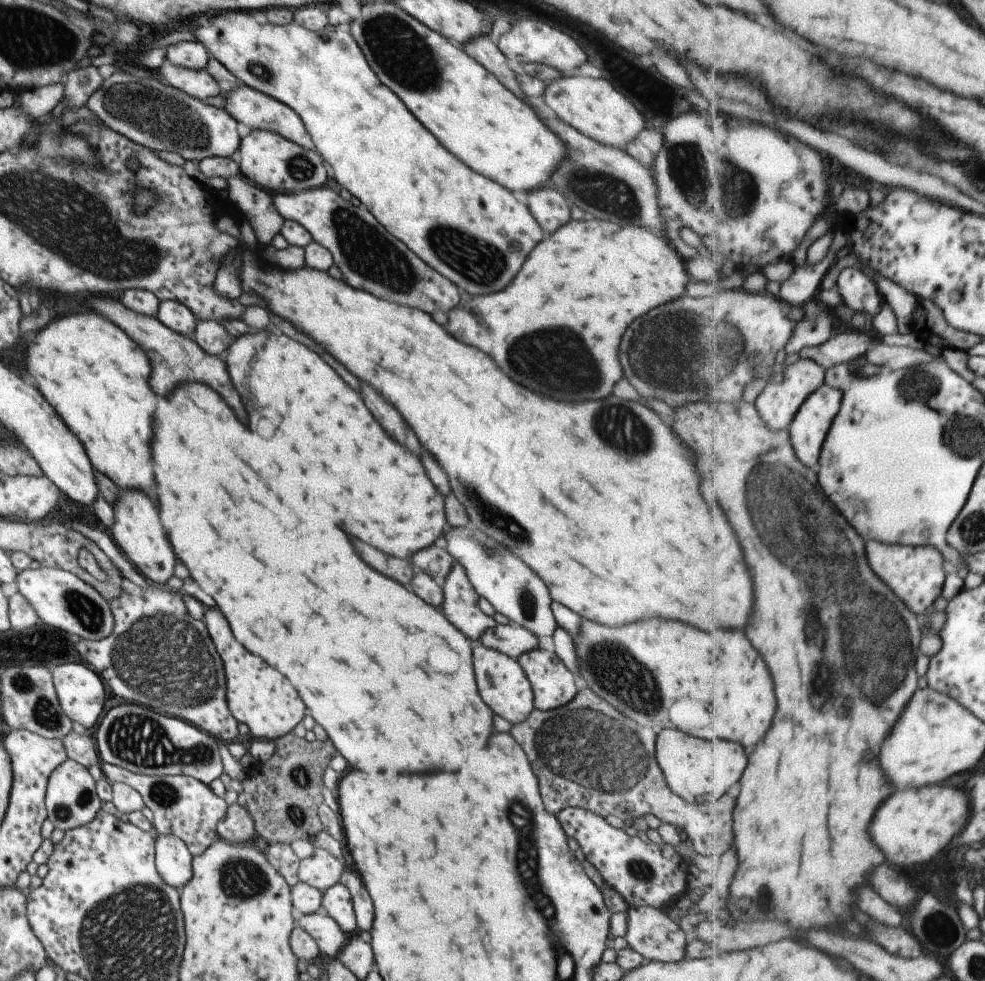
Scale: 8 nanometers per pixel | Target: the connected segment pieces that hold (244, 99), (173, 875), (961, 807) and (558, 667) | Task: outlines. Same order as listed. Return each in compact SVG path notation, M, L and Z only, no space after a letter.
M241 86L236 88L236 90L230 90L230 92L223 92L224 98L226 98L226 106L224 110L234 117L234 120L237 122L242 122L246 124L250 130L261 130L261 131L270 131L283 136L285 139L288 139L306 150L315 151L314 142L310 138L308 130L302 119L286 104L274 100L271 96L266 96L262 92L258 92L253 88Z
M174 834L155 837L155 864L160 878L172 888L180 889L193 876L193 856L188 846Z
M938 784L928 786L922 790L906 790L894 794L878 812L878 820L874 820L874 842L890 856L890 862L896 866L914 866L926 864L936 858L956 834L962 832L968 820L968 796L952 786Z
M549 645L521 654L517 661L530 681L538 710L560 708L577 695L574 673Z

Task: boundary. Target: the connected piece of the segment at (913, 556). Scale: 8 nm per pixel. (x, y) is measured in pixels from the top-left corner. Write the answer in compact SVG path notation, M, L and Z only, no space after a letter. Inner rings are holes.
M868 542L868 556L872 568L880 574L890 588L920 617L923 618L936 600L945 592L948 575L944 568L945 553L934 546L894 545L884 542Z

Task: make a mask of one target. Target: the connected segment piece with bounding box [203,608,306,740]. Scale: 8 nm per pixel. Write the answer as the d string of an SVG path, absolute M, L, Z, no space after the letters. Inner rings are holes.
M214 608L206 612L208 614L204 614L203 621L224 664L226 700L232 716L238 722L246 724L254 738L275 740L290 733L297 724L302 722L306 712L304 702L300 700L296 690L288 684L288 680L280 672L270 668L262 658L246 652L246 648L238 644L238 640L234 640L222 612Z

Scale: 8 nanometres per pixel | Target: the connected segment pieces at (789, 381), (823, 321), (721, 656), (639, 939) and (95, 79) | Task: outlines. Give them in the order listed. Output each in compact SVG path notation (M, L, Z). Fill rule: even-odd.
M800 358L786 368L780 378L771 380L756 400L757 406L770 428L786 431L792 427L802 405L822 386L827 384L827 368L810 358Z
M817 299L810 300L802 306L804 318L796 324L794 338L790 340L786 348L787 354L800 353L803 348L824 346L826 342L834 338L831 337L832 331L835 330L834 325L838 323L834 322L834 317L830 314L830 307L819 304Z
M583 619L580 636L573 643L580 676L586 680L588 688L618 712L638 722L638 726L650 720L650 727L656 732L662 728L678 728L704 740L736 740L746 744L752 756L776 720L778 696L772 672L750 638L740 630L714 630L706 634L674 620L642 620L624 628Z
M647 906L627 908L627 932L625 938L630 947L644 958L660 962L678 962L687 956L687 948L691 941L682 932L677 920L667 911Z
M89 65L88 67L75 68L66 74L64 84L64 96L56 108L50 114L59 118L64 110L76 111L82 106L86 106L88 99L100 86L104 78L100 76L98 68Z

